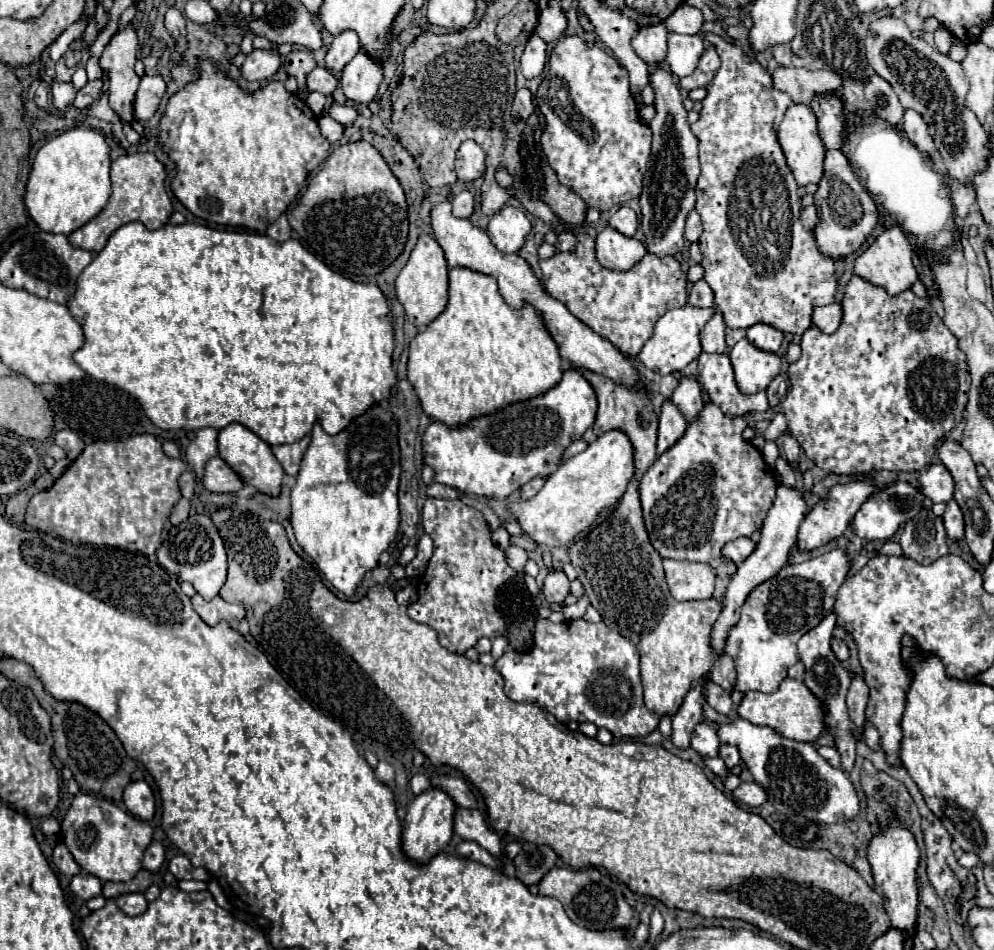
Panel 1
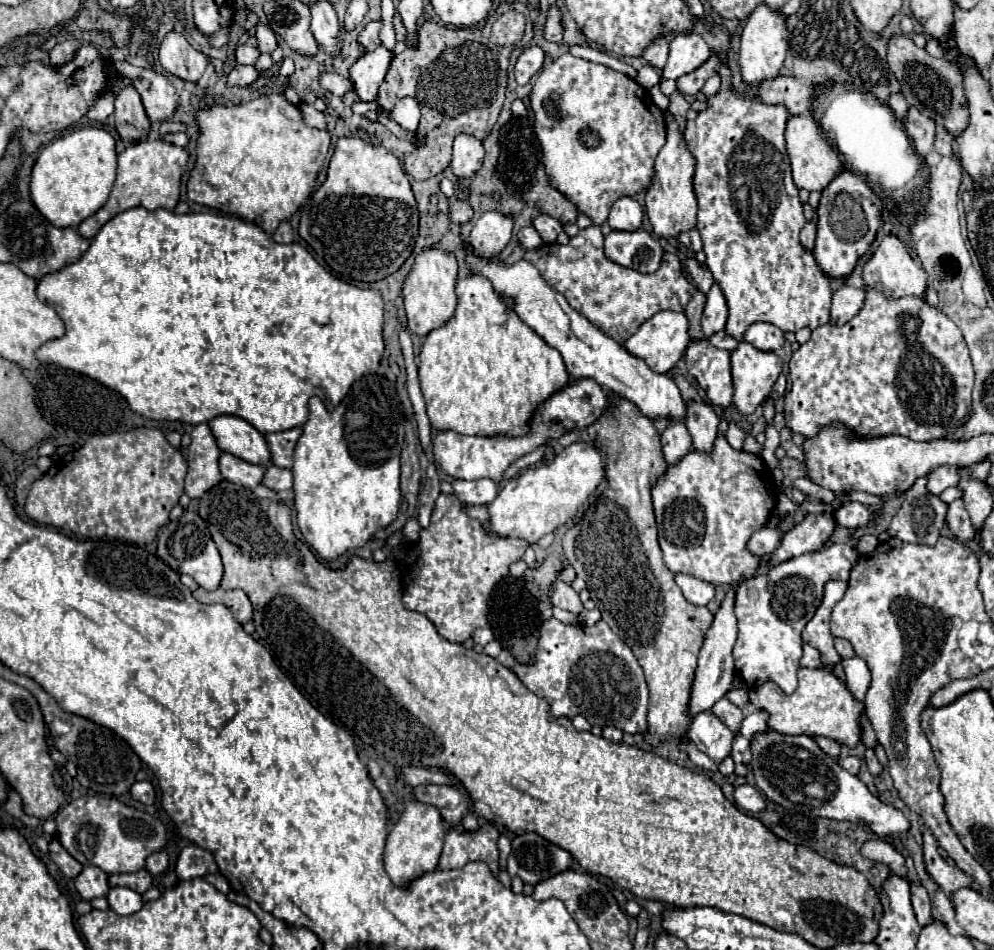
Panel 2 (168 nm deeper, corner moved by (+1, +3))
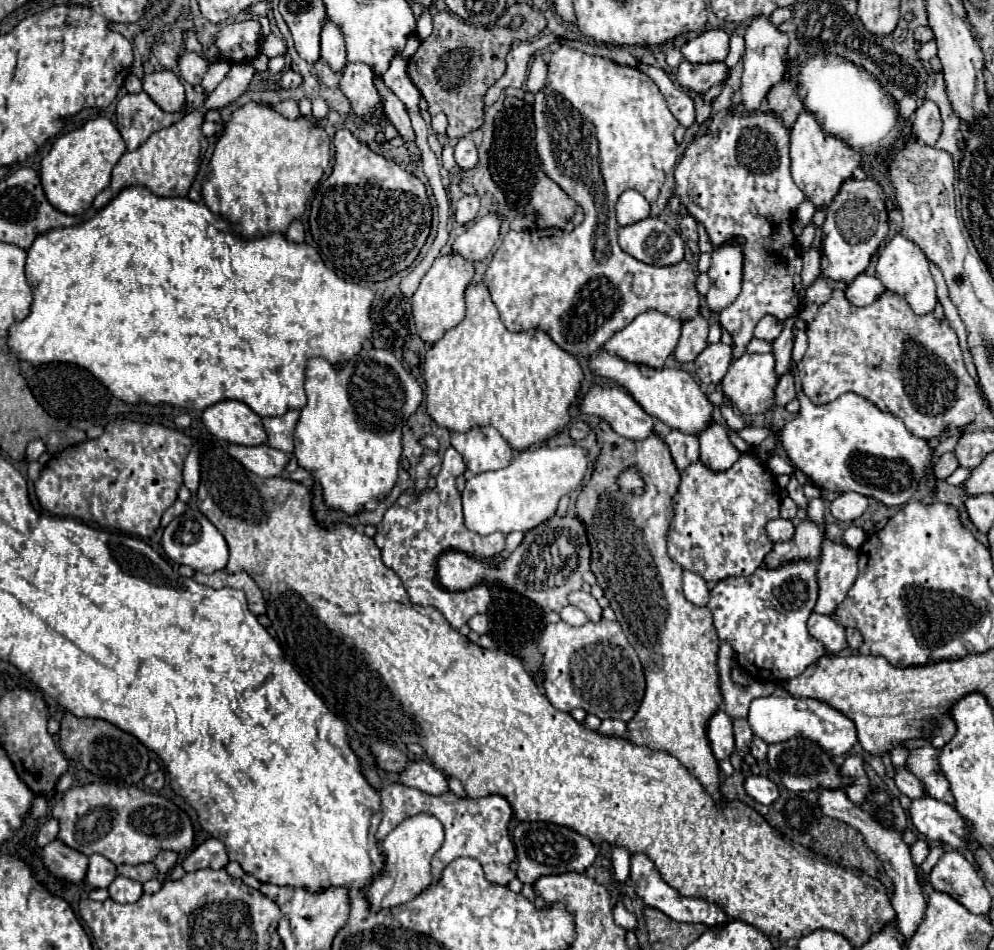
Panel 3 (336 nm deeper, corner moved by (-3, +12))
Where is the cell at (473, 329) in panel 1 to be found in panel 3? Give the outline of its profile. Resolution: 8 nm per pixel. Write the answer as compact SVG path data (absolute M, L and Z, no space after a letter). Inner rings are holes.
M471 284L465 290L467 316L461 324L447 330L425 356L427 414L437 426L451 432L467 432L477 426L493 426L513 450L527 450L555 438L569 424L569 408L583 382L583 370L577 358L561 350L545 332L509 332L499 318L489 290L483 284Z

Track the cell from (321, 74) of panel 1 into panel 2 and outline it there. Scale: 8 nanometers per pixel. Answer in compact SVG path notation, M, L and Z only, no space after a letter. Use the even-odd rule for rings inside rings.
M325 71L325 73L321 73L321 75L319 75L319 83L321 83L323 89L327 89L327 91L331 91L333 95L339 95L339 97L341 97L345 91L351 91L351 89L353 89L351 79L349 79L349 77L343 77L343 75L335 73L335 71Z

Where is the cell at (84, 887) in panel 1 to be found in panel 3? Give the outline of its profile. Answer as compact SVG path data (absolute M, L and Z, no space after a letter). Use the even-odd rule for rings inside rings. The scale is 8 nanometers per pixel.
M93 854L89 858L89 870L87 870L87 882L95 888L107 888L113 880L115 880L117 872L115 872L115 864L109 862L105 856L101 854Z

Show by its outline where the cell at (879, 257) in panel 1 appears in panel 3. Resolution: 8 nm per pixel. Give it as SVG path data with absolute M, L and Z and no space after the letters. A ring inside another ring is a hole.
M901 234L893 236L893 238L887 242L887 246L885 246L885 250L881 252L881 256L879 256L877 276L879 276L879 280L883 282L883 286L885 286L887 290L903 296L903 298L911 304L911 310L913 310L915 314L921 314L921 316L923 316L923 314L933 312L933 308L935 308L935 304L937 304L935 282L933 282L933 276L931 276L931 272L929 272L929 260L925 258L923 250L921 250L915 242L907 240L907 238L901 236Z

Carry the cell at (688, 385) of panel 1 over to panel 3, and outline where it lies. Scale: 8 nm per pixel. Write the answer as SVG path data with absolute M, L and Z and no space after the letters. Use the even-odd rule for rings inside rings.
M717 422L709 424L707 430L699 434L699 444L701 444L701 462L709 470L727 470L739 460L739 450L731 444L725 428Z

